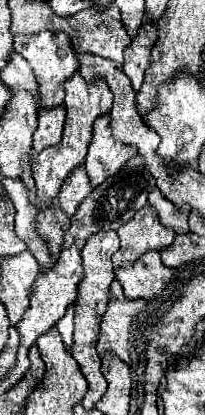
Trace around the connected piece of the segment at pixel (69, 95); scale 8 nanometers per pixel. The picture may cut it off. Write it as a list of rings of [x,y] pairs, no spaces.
[[[79,71],[69,81],[65,81],[67,119],[65,119],[63,139],[61,139],[61,143],[57,143],[53,147],[43,149],[33,159],[33,179],[35,179],[35,187],[37,187],[37,201],[41,207],[53,205],[55,197],[61,191],[63,181],[73,173],[75,167],[83,165],[85,155],[87,155],[87,147],[89,147],[91,137],[93,137],[93,123],[97,117],[109,113],[111,101],[113,101],[113,95],[109,93],[109,87],[103,81],[97,81],[97,85],[85,85]]]

